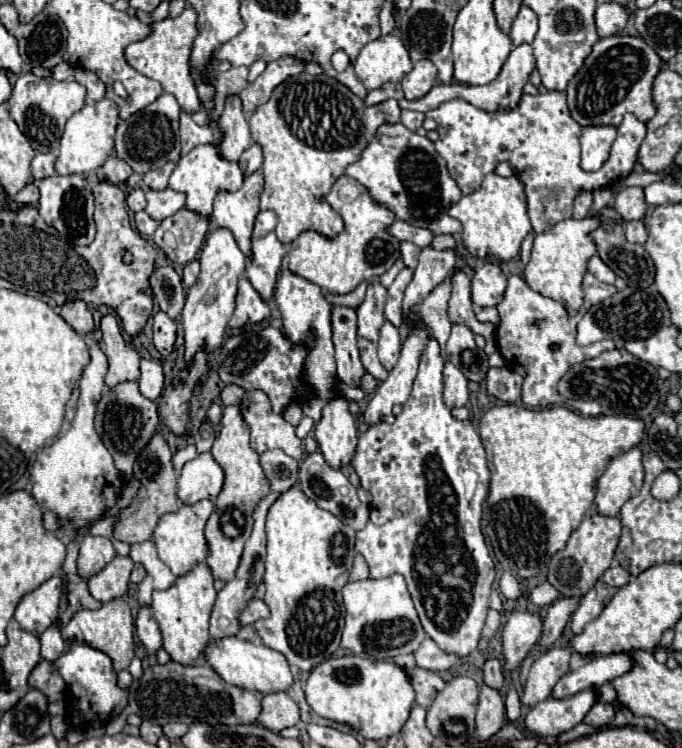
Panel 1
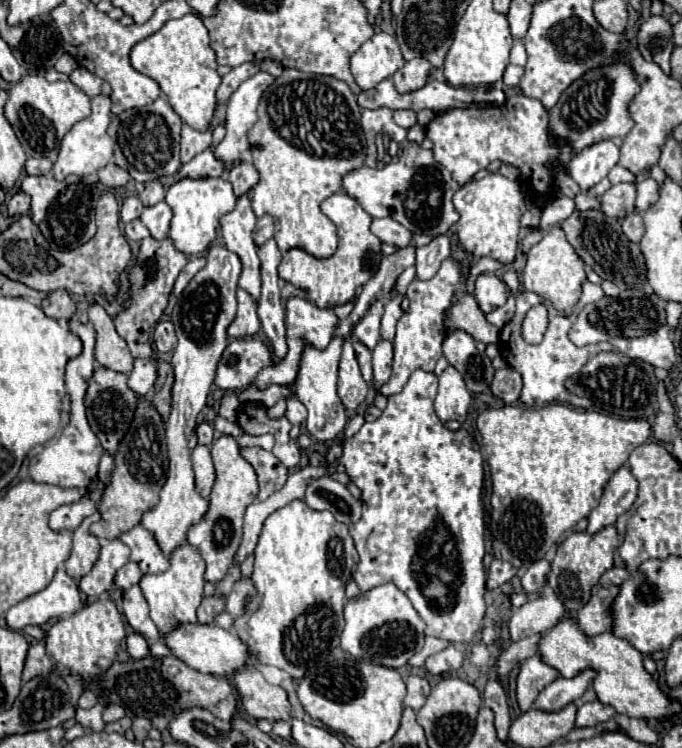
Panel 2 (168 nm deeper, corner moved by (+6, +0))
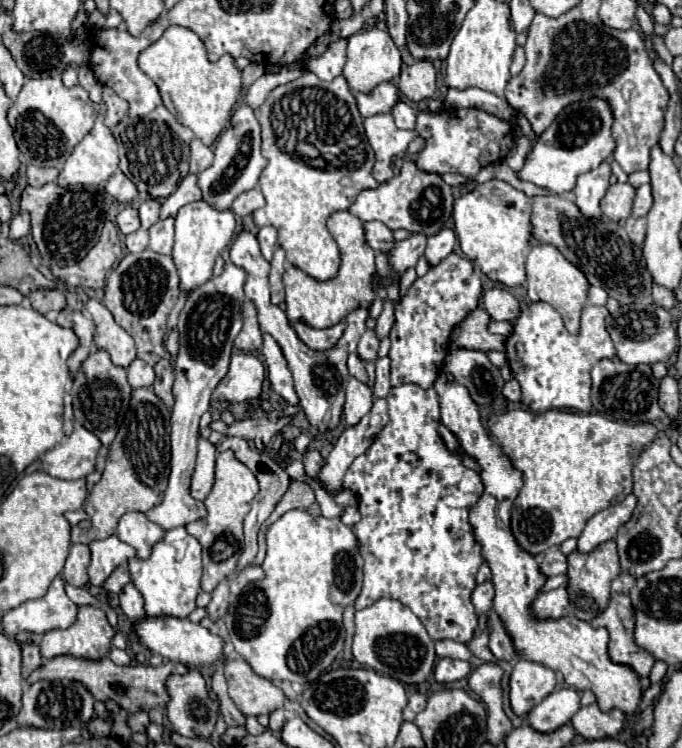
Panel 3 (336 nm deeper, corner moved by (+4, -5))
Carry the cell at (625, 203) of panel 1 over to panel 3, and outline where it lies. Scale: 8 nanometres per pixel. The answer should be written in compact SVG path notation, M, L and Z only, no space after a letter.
M613 184L601 200L601 210L609 220L627 220L631 216L635 188L631 184Z

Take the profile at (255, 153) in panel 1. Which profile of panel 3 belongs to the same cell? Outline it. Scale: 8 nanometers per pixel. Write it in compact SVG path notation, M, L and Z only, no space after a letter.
M253 188L249 192L243 192L241 196L237 196L237 200L233 202L233 212L237 216L249 216L253 210L261 208L265 204L265 198L261 194L259 188Z

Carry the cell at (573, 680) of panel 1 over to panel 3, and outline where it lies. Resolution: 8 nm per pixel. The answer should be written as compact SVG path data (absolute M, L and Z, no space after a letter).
M559 688L529 712L529 724L539 732L553 732L567 724L579 708L579 692L571 688Z

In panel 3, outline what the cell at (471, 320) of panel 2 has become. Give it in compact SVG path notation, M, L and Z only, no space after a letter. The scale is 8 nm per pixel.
M475 308L469 316L453 330L451 344L469 350L505 350L505 338L489 332L489 314L483 308Z

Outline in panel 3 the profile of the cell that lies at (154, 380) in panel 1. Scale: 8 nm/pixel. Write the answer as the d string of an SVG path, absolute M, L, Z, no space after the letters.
M133 360L127 368L127 378L131 388L151 388L155 382L155 372L143 360Z

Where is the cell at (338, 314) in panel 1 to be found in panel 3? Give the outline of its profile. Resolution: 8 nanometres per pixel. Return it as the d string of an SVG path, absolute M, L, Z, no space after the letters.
M349 378L347 392L345 392L345 420L349 426L355 426L373 406L373 392L367 388L367 384L361 384L359 380Z

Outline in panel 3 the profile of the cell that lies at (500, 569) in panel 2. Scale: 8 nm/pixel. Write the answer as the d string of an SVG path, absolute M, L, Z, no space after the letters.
M489 580L475 588L471 600L475 604L477 616L481 616L481 614L485 614L485 612L489 612L493 608L493 596L495 596L495 588L493 588L493 584Z

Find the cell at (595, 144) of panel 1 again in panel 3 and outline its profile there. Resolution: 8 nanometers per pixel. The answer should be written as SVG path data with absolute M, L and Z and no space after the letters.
M601 162L593 172L585 172L577 178L577 186L573 190L577 196L575 204L579 206L579 210L585 216L589 216L589 218L601 216L599 202L609 188L609 176L611 176L611 164Z

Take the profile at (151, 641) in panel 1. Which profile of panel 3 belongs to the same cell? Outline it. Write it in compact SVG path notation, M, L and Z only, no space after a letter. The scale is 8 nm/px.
M127 584L121 590L119 602L121 602L121 610L125 612L125 616L129 618L131 624L137 624L137 622L145 620L145 600L133 584Z

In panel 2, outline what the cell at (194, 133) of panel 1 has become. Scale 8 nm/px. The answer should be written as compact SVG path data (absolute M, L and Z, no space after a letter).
M183 125L181 131L181 163L189 163L195 155L211 147L211 131L195 131Z

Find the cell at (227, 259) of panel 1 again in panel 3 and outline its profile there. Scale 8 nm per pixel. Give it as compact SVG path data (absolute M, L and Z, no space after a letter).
M225 262L221 276L213 276L201 288L195 288L179 314L179 324L177 324L179 354L175 360L175 384L173 384L175 404L171 412L171 474L163 502L147 512L147 518L157 526L161 526L163 530L173 530L205 518L203 502L195 500L189 492L197 456L199 418L209 410L211 394L229 368L233 340L237 338L243 324L241 300L239 300L245 298L243 284L245 284L245 270L237 268L231 262Z

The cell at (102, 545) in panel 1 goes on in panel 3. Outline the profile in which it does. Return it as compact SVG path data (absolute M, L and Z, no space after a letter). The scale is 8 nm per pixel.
M73 544L71 554L63 568L63 578L71 586L85 586L87 584L87 566L89 566L89 546L87 544Z

